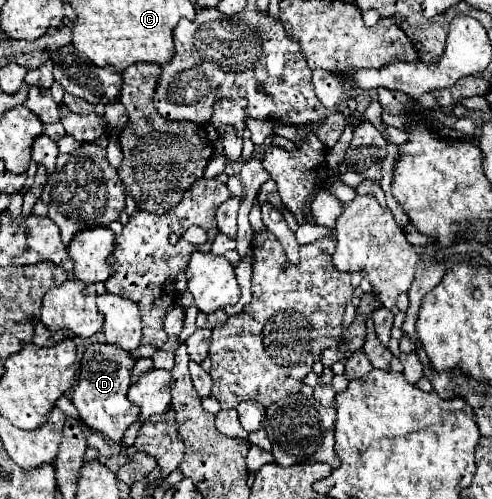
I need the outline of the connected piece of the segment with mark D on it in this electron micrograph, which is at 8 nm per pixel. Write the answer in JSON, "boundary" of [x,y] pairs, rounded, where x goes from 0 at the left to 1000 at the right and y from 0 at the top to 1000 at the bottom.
{"boundary":[[[183,689],[167,713],[163,762],[146,786],[146,806],[159,818],[171,850],[215,874],[228,890],[248,886],[252,866],[280,842],[285,830],[280,814],[268,814],[268,806],[256,798],[268,766],[268,733],[272,721],[256,701],[228,689]]]}

